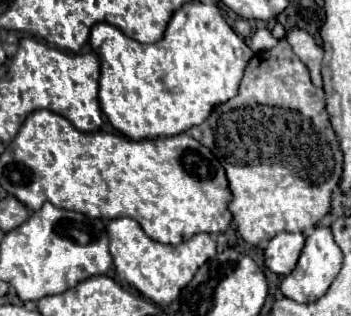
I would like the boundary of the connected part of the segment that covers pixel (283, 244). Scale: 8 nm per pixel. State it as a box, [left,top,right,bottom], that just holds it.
[264,232,304,276]

